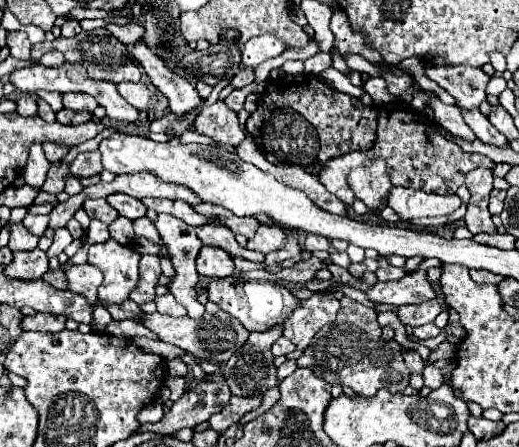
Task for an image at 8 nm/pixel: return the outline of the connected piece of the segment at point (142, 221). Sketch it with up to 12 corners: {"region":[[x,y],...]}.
{"region":[[146,216],[134,220],[136,236],[160,242]]}

